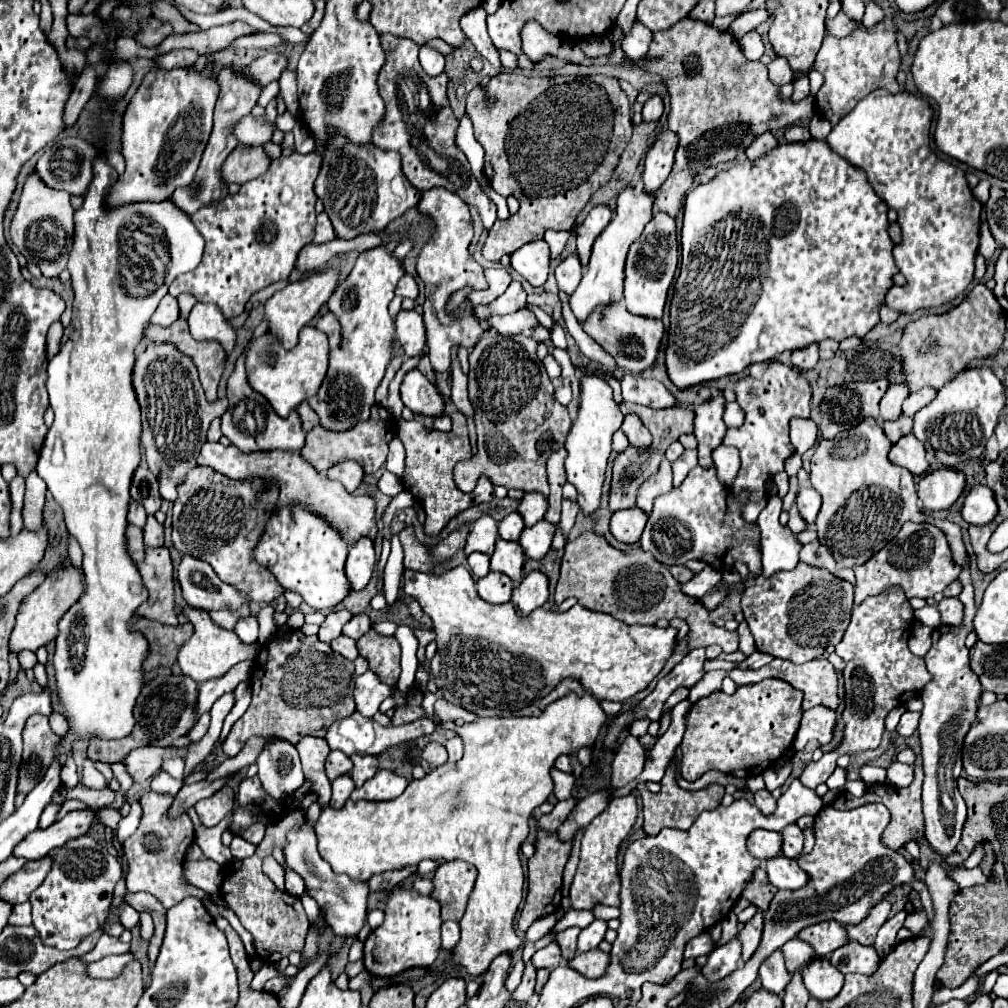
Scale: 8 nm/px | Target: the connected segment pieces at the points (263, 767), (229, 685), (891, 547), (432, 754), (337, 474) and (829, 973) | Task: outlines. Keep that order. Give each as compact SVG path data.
M283 739L271 741L269 747L261 751L257 767L265 793L275 801L287 801L305 781L295 745Z
M241 661L237 663L227 675L219 677L219 679L209 679L205 683L201 683L199 687L199 701L197 701L197 715L203 715L207 713L213 703L227 691L235 691L235 687L249 679L249 671L251 671L251 661Z
M905 523L897 537L885 545L877 555L873 555L865 565L855 567L855 603L859 605L865 601L865 597L879 595L881 591L889 589L891 585L903 587L905 595L929 599L935 593L941 593L957 575L961 573L961 567L953 563L951 549L947 545L947 539L943 531L929 523Z
M427 743L425 749L421 751L421 759L425 759L431 767L439 767L439 765L447 763L447 751L439 743Z
M347 461L347 463L339 463L337 467L331 467L327 471L327 477L333 481L339 481L349 493L353 493L363 479L363 471L361 471L359 463Z
M815 957L813 961L809 961L801 969L801 975L811 997L819 1001L829 1001L837 997L843 987L843 975L829 963L827 957Z

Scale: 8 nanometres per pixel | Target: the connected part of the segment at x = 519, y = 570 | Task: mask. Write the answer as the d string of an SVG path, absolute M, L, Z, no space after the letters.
M497 539L495 551L491 555L491 571L505 573L513 579L513 583L519 583L523 579L523 561L525 555L519 543Z

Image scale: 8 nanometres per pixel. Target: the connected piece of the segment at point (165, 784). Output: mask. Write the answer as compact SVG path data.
M159 771L153 779L151 779L151 789L155 793L171 793L173 797L179 793L179 789L183 787L181 779L173 779L169 773Z

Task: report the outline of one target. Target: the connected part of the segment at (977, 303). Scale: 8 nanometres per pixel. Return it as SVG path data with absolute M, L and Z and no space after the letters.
M983 283L975 285L969 295L951 311L911 321L901 339L901 355L905 355L903 373L911 391L919 391L921 387L939 389L953 375L961 373L971 359L997 353L1003 343L1003 333L1005 311L999 307L993 291L989 291Z

